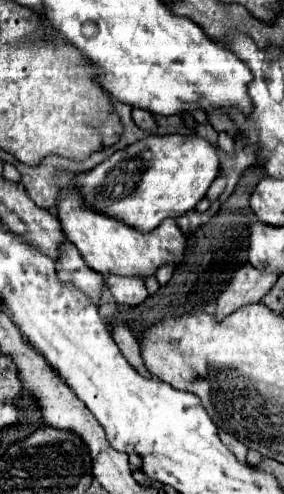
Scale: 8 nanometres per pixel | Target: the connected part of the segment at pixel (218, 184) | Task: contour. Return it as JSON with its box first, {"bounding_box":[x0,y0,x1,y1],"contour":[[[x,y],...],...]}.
{"bounding_box":[206,176,226,202],"contour":[[[224,176],[217,177],[210,186],[210,189],[208,189],[206,198],[208,198],[211,202],[217,200],[220,194],[224,191],[225,187],[226,187],[225,177]]]}

